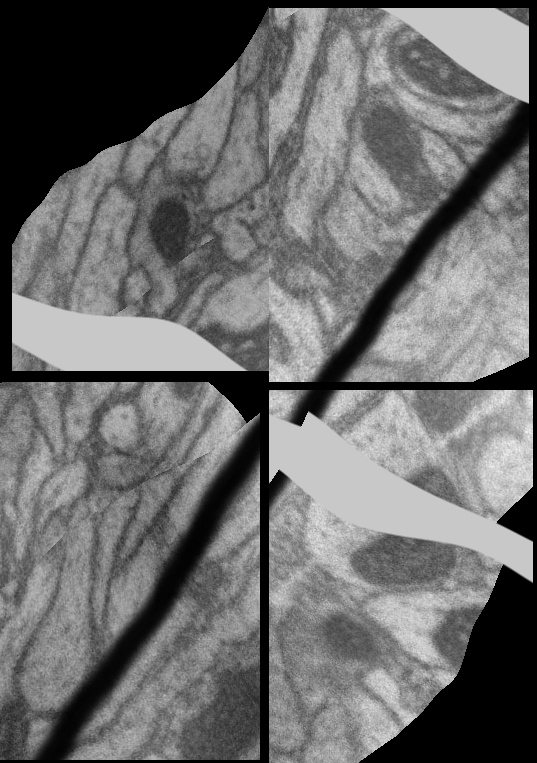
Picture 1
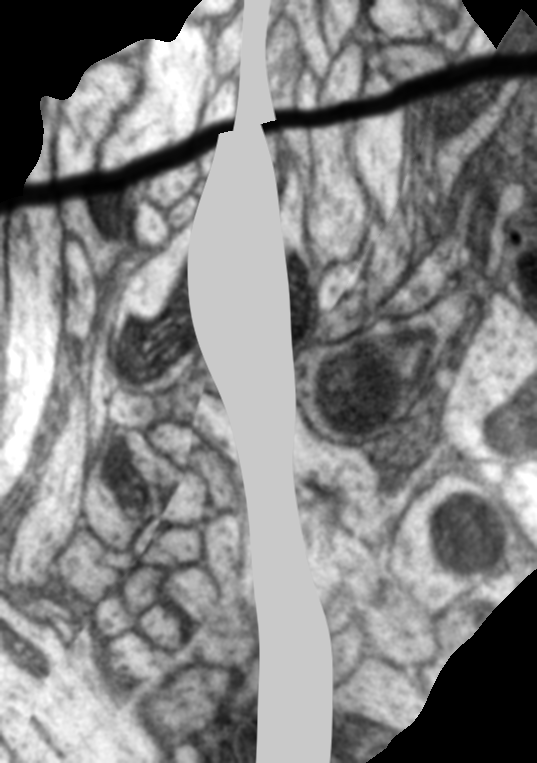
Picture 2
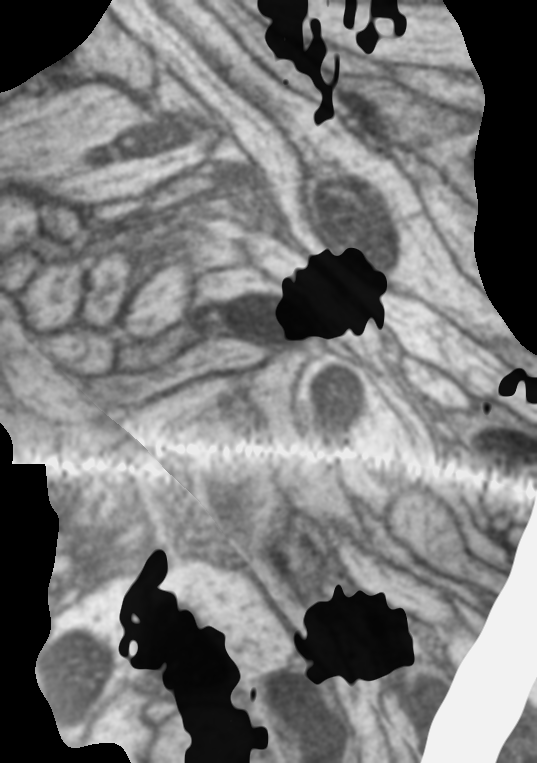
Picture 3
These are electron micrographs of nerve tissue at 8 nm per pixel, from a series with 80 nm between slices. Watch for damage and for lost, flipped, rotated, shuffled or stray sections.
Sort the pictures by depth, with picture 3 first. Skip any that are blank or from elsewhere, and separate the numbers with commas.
3, 1, 2

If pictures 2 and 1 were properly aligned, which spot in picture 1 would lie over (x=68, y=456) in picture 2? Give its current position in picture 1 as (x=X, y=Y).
(x=334, y=112)

